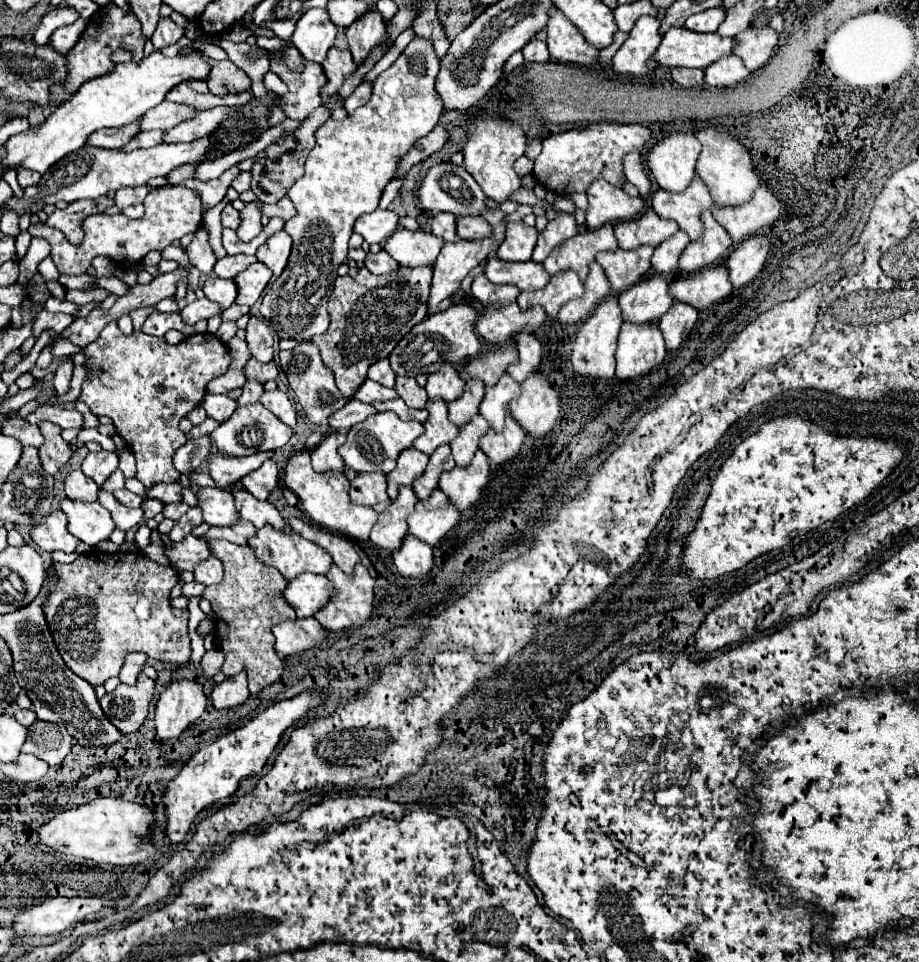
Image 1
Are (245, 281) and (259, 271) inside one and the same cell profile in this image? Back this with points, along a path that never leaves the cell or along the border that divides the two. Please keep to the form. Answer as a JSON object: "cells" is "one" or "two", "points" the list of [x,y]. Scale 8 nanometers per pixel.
{"cells":"one","points":[[253,277]]}

